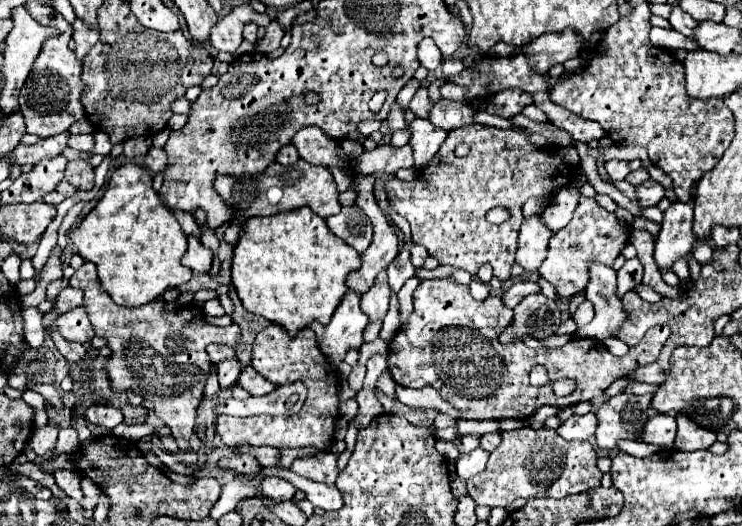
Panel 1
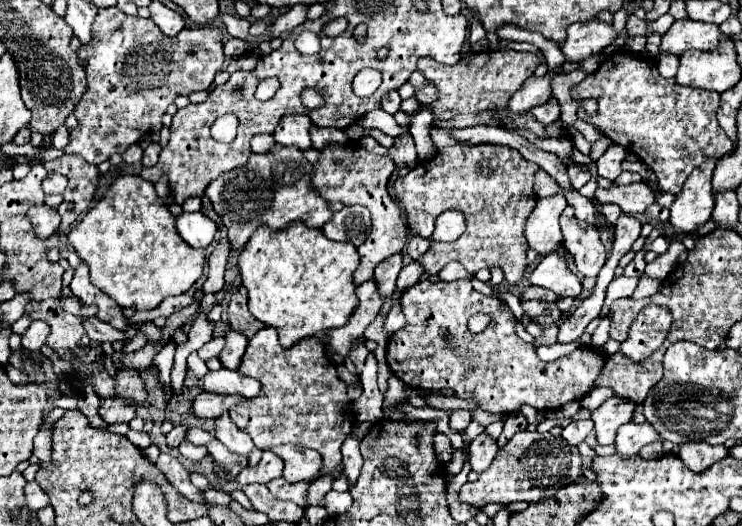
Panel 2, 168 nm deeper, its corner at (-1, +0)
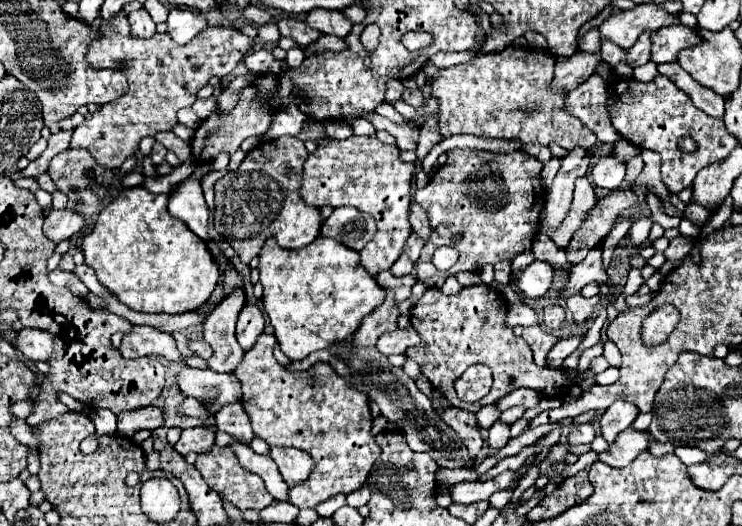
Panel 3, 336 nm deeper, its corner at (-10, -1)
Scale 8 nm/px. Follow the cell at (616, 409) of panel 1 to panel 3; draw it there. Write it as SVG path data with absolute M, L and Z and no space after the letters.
M619 400L619 402L611 404L601 416L601 434L603 434L603 438L609 444L613 444L617 434L623 432L625 428L629 428L637 416L639 416L639 410L631 402L621 402Z

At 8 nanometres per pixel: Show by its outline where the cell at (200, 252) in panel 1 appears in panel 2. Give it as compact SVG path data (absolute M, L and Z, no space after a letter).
M182 211L176 217L176 229L180 233L180 237L192 245L192 247L208 247L214 241L214 235L218 231L218 227L214 225L214 221L210 221L208 217L204 217L204 213L196 211L196 213L186 213Z

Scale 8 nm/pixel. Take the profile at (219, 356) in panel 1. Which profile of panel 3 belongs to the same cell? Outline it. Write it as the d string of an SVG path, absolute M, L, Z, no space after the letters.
M193 340L193 342L189 342L189 348L199 356L199 358L211 358L211 354L213 354L213 350L211 350L211 346L207 344L207 342L197 342L197 340Z

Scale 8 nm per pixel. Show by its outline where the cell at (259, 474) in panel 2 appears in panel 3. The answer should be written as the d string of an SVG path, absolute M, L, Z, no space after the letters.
M213 446L211 452L199 454L197 460L195 460L195 468L201 472L203 480L205 480L219 496L225 496L231 504L235 504L235 506L241 508L241 510L247 510L247 508L261 510L261 508L265 508L267 504L273 502L273 496L267 492L265 482L261 480L261 476L243 470L243 468L239 466L235 454L233 454L229 448Z

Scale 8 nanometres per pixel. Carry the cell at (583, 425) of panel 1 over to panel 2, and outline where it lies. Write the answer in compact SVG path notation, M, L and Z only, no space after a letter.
M588 419L588 421L572 421L568 427L564 427L562 431L562 437L570 443L570 445L578 445L586 439L586 435L594 429L594 423Z

